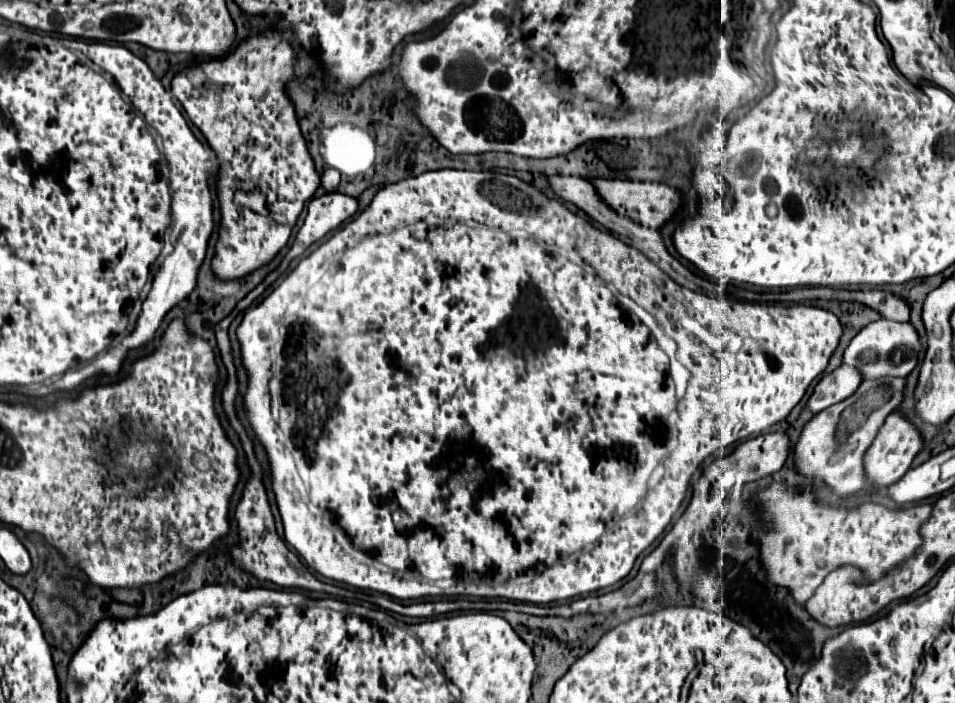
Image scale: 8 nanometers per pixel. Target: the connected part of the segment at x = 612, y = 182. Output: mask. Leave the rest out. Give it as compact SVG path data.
M594 179L592 181L602 197L602 201L606 201L610 207L614 207L620 215L626 215L634 221L638 221L640 225L658 229L664 223L668 223L674 213L680 209L682 203L682 195L678 193L678 189L666 185L666 183L654 183L654 181L618 181L618 179Z

